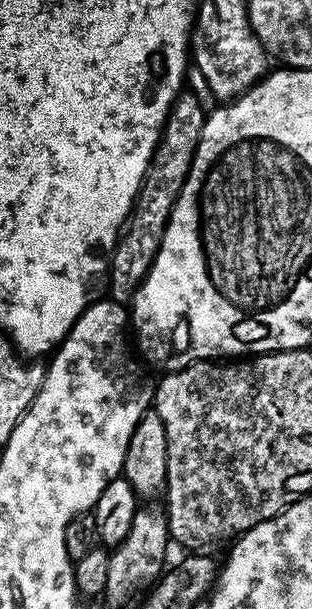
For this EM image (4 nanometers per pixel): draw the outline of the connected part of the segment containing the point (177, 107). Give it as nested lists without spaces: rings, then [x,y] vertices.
[[[190,90],[180,92],[169,110],[167,120],[163,123],[163,132],[159,136],[159,144],[151,156],[143,185],[139,188],[134,209],[119,237],[118,251],[109,265],[109,284],[111,280],[114,299],[120,302],[130,301],[157,258],[171,211],[185,186],[185,178],[189,178],[195,151],[201,142],[201,130],[208,115],[201,110],[196,95]]]

